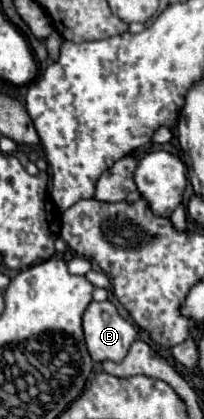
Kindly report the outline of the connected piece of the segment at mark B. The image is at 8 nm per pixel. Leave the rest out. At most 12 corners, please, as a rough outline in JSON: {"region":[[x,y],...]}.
{"region":[[110,301],[84,313],[94,361],[122,361],[136,327]]}

